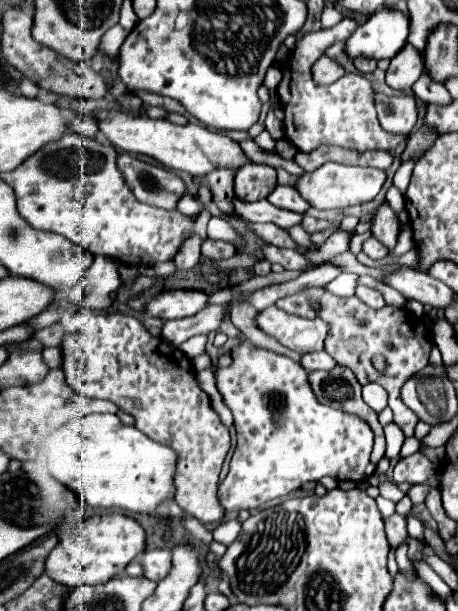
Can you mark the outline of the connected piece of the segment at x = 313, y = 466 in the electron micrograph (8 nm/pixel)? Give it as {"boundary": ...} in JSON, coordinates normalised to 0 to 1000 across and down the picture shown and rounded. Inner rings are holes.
{"boundary":[[[526,560],[504,583],[509,596],[474,606],[474,635],[509,674],[509,696],[517,700],[517,733],[504,766],[478,792],[478,822],[496,838],[561,835],[600,815],[618,815],[653,802],[670,789],[701,786],[705,779],[793,789],[819,773],[819,763],[806,753],[814,736],[814,704],[806,694],[775,678],[753,678],[745,671],[727,671],[723,664],[697,661],[670,622],[670,606],[653,592],[561,570],[548,560]]]}

